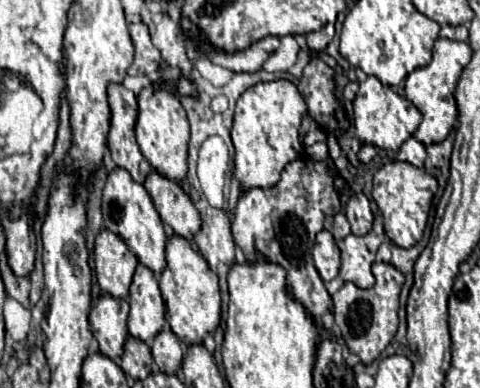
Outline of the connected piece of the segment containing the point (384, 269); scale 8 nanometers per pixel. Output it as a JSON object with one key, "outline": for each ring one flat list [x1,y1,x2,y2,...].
{"outline":[[373,263,373,275,377,281,371,289,361,289,355,283,345,283,333,295,333,317,341,327,345,345,351,353,359,355,365,365,371,365,397,333,399,291,405,281,401,271,397,271,391,263]]}

